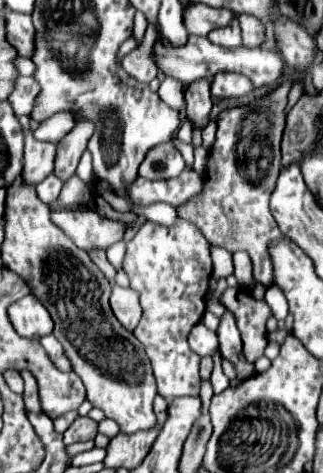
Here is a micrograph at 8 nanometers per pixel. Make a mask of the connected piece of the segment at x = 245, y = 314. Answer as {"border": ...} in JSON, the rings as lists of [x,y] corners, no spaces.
{"border":[[[238,285],[224,291],[222,303],[236,315],[236,325],[244,343],[244,357],[254,365],[268,345],[266,321],[272,317],[272,309],[266,301],[256,301],[246,289],[238,289]]]}

